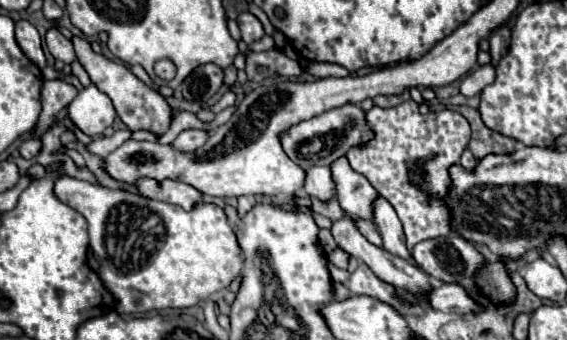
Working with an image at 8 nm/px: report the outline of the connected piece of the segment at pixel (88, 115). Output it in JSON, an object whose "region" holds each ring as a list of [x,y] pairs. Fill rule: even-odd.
{"region":[[[95,85],[85,87],[67,107],[71,121],[89,137],[103,135],[107,127],[113,125],[115,109],[111,99],[101,93]]]}

